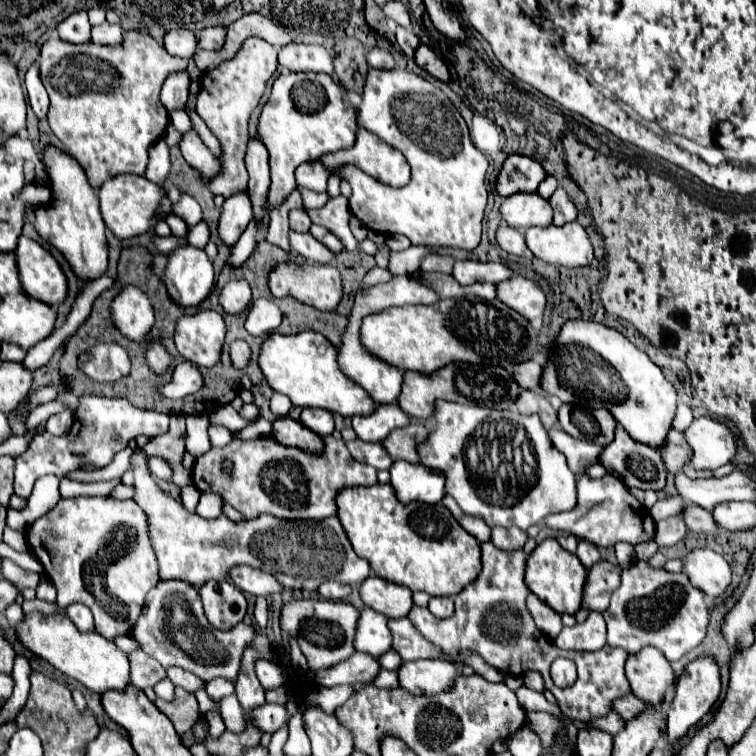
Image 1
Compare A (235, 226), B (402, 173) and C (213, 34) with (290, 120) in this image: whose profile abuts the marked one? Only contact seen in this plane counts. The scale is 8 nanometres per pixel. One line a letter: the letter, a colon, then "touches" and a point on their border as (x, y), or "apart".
A: touches (243, 230)
B: touches (343, 150)
C: apart

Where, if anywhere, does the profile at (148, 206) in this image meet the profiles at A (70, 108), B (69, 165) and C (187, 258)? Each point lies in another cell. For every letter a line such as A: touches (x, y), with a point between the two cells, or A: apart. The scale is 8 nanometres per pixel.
A: touches (120, 174)
B: touches (99, 210)
C: apart

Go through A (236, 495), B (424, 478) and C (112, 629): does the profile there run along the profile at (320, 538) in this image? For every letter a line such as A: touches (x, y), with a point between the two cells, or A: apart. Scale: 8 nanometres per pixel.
A: touches (289, 519)
B: apart
C: touches (148, 536)

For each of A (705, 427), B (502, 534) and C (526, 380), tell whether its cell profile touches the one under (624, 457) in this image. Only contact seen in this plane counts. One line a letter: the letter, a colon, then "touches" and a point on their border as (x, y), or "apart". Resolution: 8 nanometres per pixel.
A: apart
B: apart
C: apart

